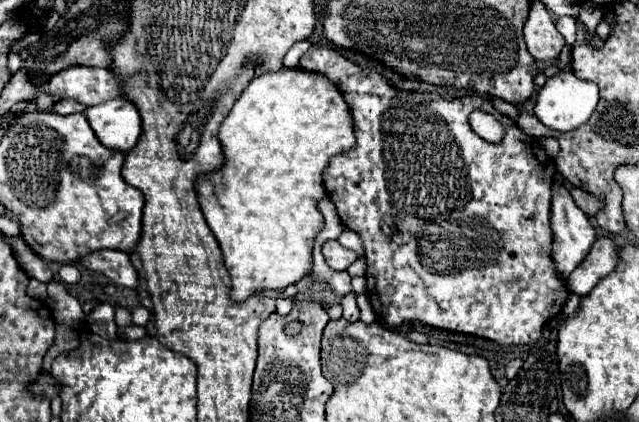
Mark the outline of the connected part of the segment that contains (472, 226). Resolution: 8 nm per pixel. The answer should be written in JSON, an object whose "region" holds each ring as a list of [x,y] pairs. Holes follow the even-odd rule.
{"region":[[[311,45],[311,49],[305,53],[305,57],[301,57],[299,63],[301,63],[303,71],[319,73],[319,75],[325,75],[329,81],[333,81],[337,85],[337,89],[341,91],[341,95],[343,95],[343,99],[349,105],[351,115],[353,115],[353,129],[355,129],[357,141],[349,151],[343,151],[343,153],[333,155],[329,159],[329,165],[323,171],[323,185],[325,185],[327,195],[333,201],[343,225],[347,229],[355,231],[363,241],[365,261],[367,261],[367,273],[365,273],[367,297],[369,297],[375,313],[381,315],[389,327],[397,327],[403,321],[421,321],[425,325],[431,325],[431,327],[437,327],[437,329],[469,333],[469,335],[475,335],[475,337],[495,341],[499,345],[535,343],[541,337],[543,325],[563,309],[563,305],[569,297],[569,291],[565,289],[565,283],[555,275],[553,261],[551,261],[553,233],[551,233],[551,227],[549,227],[549,195],[551,195],[551,183],[553,183],[553,177],[555,177],[555,163],[545,153],[539,139],[525,135],[515,125],[515,121],[501,115],[489,103],[487,97],[463,97],[463,99],[447,101],[439,95],[419,95],[419,93],[397,91],[387,83],[387,79],[383,75],[369,71],[369,69],[361,69],[359,65],[353,65],[349,59],[345,59],[343,55],[339,55],[331,47]],[[475,109],[483,109],[483,111],[491,113],[499,123],[505,125],[505,137],[499,145],[491,145],[471,131],[467,119],[469,119],[471,111],[475,111]],[[435,219],[437,219],[437,223],[439,221],[443,221],[443,223],[439,223],[439,227],[437,225],[431,227],[429,223],[433,223]]]}

